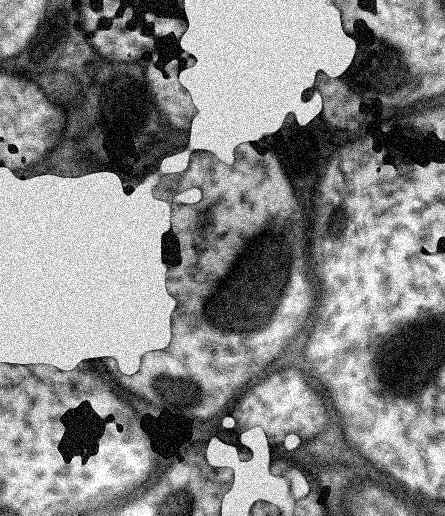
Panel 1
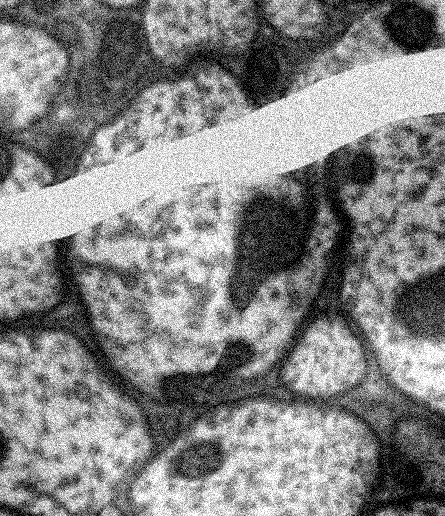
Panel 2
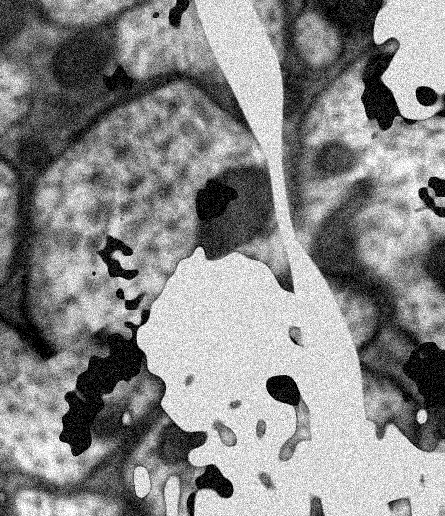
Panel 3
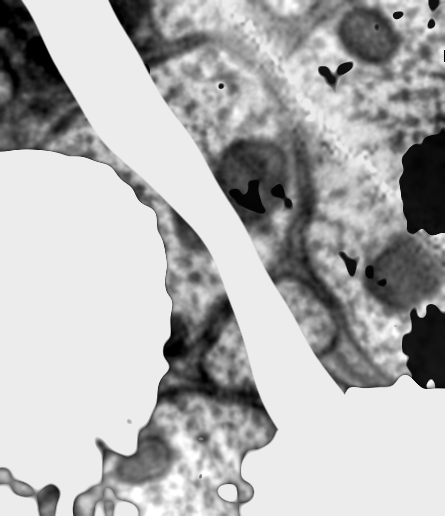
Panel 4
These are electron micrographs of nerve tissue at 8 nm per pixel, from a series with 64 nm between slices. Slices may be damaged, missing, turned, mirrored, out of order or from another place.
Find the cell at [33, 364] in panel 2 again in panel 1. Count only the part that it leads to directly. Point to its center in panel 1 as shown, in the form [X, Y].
[22, 420]

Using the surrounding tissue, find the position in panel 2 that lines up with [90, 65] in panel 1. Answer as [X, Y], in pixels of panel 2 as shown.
[91, 13]

